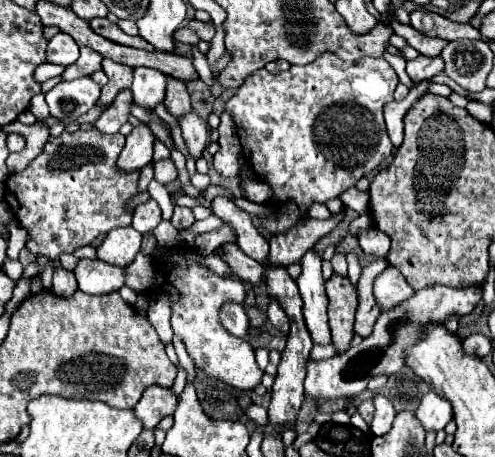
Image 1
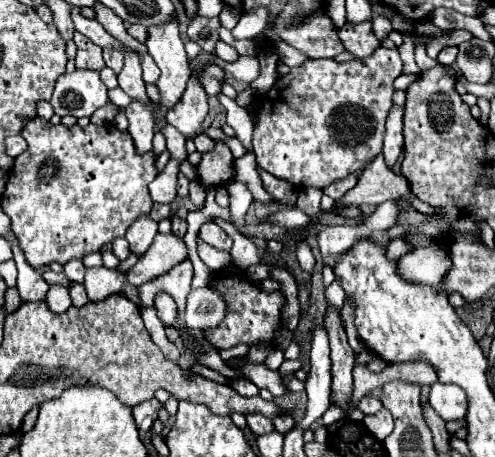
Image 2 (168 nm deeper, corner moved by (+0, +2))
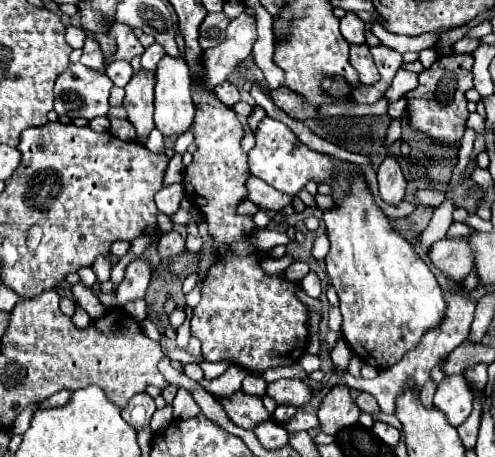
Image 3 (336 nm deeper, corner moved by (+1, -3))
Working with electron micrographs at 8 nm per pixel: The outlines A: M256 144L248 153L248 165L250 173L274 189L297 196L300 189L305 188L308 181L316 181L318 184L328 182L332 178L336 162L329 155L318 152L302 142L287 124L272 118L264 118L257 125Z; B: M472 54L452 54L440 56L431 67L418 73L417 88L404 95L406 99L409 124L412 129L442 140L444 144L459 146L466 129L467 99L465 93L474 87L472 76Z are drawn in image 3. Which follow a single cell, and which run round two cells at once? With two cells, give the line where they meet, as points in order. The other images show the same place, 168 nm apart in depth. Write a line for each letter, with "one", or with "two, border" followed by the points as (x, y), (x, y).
A: one
B: one

